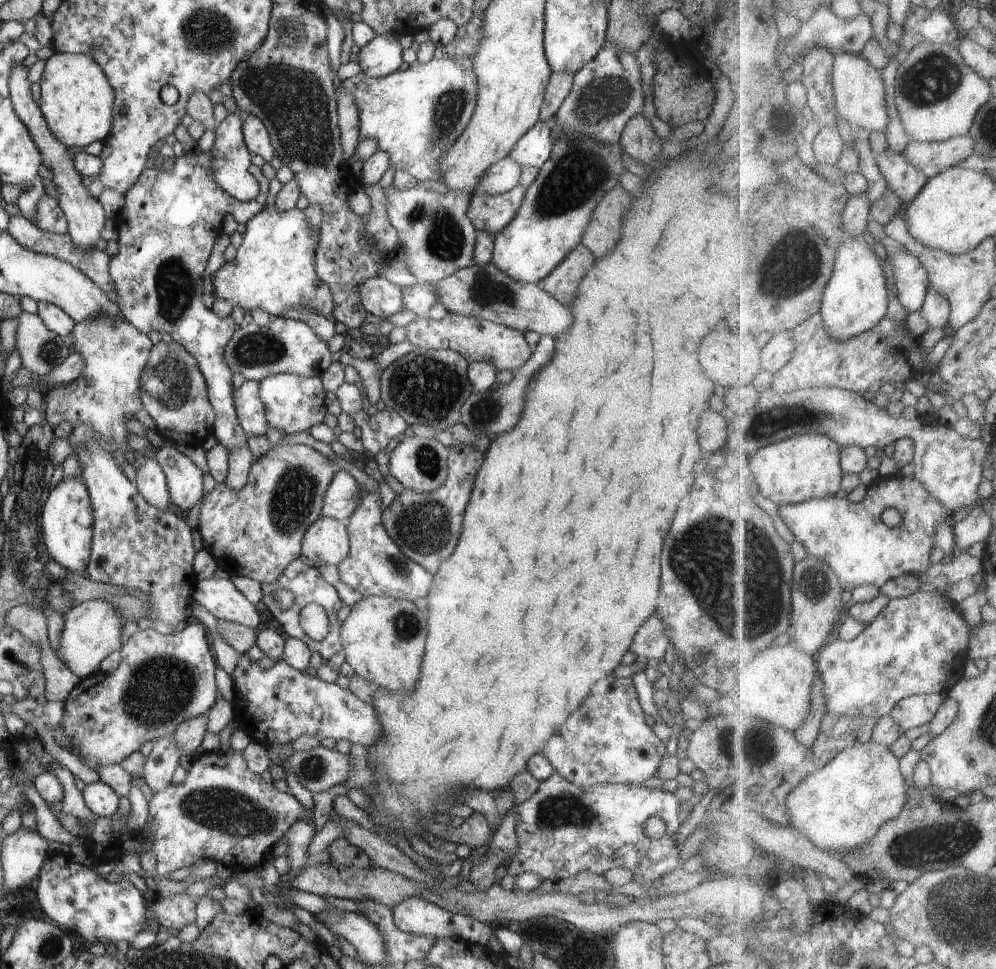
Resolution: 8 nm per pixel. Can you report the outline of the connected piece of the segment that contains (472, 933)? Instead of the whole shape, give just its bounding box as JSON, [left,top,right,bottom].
[391,896,491,947]

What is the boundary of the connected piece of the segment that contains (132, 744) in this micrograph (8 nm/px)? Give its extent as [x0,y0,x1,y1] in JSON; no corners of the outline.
[60,617,219,769]

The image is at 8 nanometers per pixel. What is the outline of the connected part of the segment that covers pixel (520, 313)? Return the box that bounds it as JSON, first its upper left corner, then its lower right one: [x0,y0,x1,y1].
[434,263,574,339]

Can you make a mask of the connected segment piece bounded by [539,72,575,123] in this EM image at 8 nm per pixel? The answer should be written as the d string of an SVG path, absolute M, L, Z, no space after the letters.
M554 72L551 75L551 81L548 82L546 94L544 94L539 122L549 123L549 119L557 114L562 102L566 100L566 96L572 90L574 75L574 72Z

